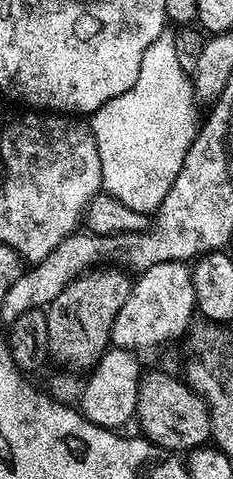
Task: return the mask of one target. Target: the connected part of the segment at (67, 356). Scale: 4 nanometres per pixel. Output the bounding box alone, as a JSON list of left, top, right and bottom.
[46,270,133,373]

